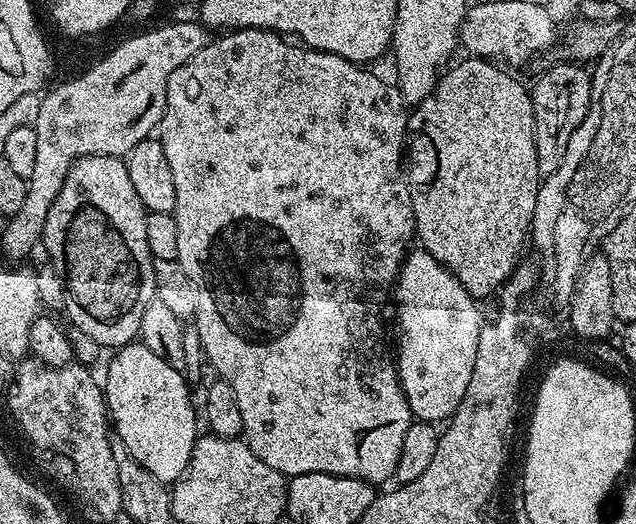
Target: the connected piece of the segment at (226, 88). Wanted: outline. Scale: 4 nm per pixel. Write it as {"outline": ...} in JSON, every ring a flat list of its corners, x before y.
{"outline":[[240,28,228,31,220,40,212,39,189,62,177,66,173,74,169,74,167,83,167,105,163,111,163,118,159,121,157,138,163,144,165,158,169,158,169,170,173,170,173,186,177,190,177,202,173,213,177,222,177,260,181,269,188,274,190,282,196,287,197,308,193,317,199,335,206,363,216,368,218,379,229,382,233,386,233,394,237,394,237,406,241,409,241,422,243,423,242,439,247,441,248,446,261,458,261,462,273,466,281,475,288,478,300,476,301,474,333,474,334,476,348,476,357,478,372,486,380,486,386,480,390,481,397,470,397,458,401,458,401,442,405,442,405,430,413,422,409,402,401,390,399,381,399,370,394,359,387,357,387,344,383,341,383,303,388,303,393,289,399,278,399,270,403,267,407,253,413,244,415,236,415,219,413,218,413,206,411,205,411,186,405,175,405,141,407,138,407,118,409,115,408,105,403,103,403,95,394,83,382,80,374,76,362,64,354,64,337,54,318,52,315,48,308,48,299,42,292,42,288,37,270,32,264,28]]}

